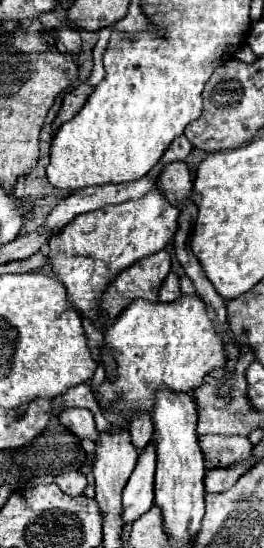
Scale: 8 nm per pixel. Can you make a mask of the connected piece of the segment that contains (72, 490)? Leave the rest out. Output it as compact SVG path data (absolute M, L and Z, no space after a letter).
M66 472L56 476L56 484L60 486L62 492L70 494L70 496L80 496L86 488L86 476L82 472Z

